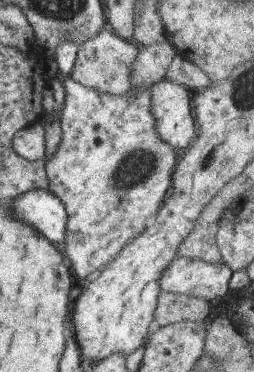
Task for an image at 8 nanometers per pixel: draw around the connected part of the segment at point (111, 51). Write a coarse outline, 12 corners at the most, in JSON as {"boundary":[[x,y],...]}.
{"boundary":[[106,27],[79,45],[69,76],[100,94],[130,89],[138,49]]}

